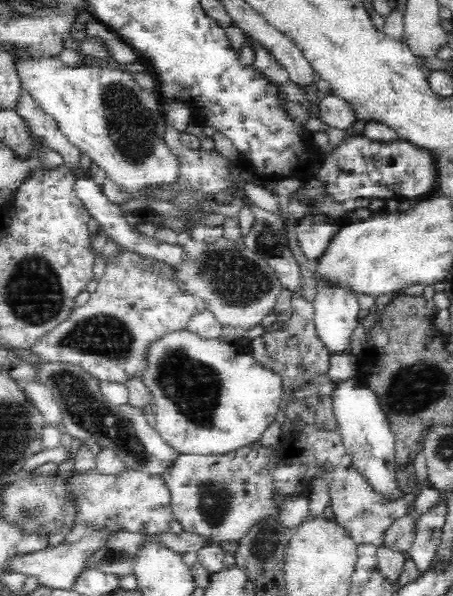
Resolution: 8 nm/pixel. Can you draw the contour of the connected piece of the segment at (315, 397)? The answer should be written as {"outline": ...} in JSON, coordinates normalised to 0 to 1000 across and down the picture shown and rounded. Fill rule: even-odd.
{"outline":[[[651,492],[638,522],[642,522],[642,534],[629,540],[625,554],[611,554],[585,567],[552,570],[552,594],[576,609],[576,614],[598,619],[620,633],[618,688],[629,698],[651,711],[698,710],[698,715],[715,715],[722,721],[742,723],[733,681],[740,641],[717,626],[728,591],[702,567],[693,544],[693,513],[673,500],[664,500],[664,493]]]}

